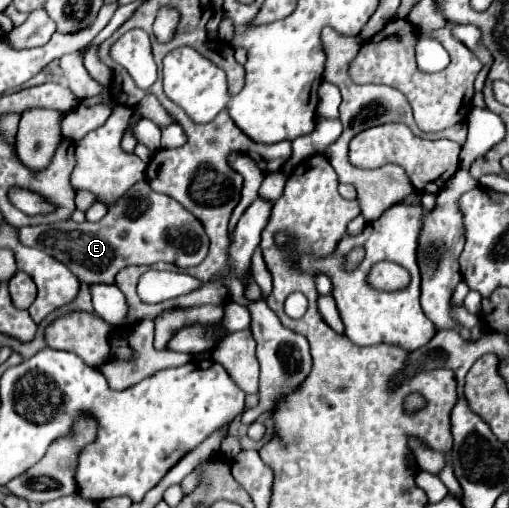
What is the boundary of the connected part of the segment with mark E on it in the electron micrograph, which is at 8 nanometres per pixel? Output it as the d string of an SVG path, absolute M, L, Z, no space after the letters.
M146 181L136 183L130 187L118 201L108 205L108 213L98 223L50 223L50 225L38 225L38 227L22 227L20 229L20 241L28 247L36 247L46 251L50 257L64 263L76 277L84 283L114 283L114 275L128 265L152 265L156 261L168 261L178 267L194 267L198 265L206 253L208 253L208 237L204 235L204 229L200 221L184 209L178 201L174 201L168 195L156 193L150 189Z

